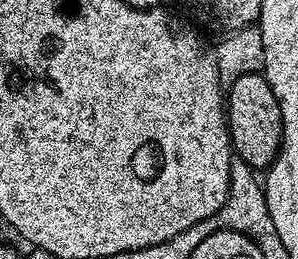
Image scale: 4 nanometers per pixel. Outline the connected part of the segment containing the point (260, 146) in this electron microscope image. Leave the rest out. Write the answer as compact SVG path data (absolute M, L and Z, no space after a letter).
M249 72L232 81L228 85L228 95L224 100L224 107L233 155L245 162L251 170L269 168L278 157L278 151L282 145L282 115L280 114L280 106L276 102L276 94L272 94L272 86L268 86L265 75L262 72Z

